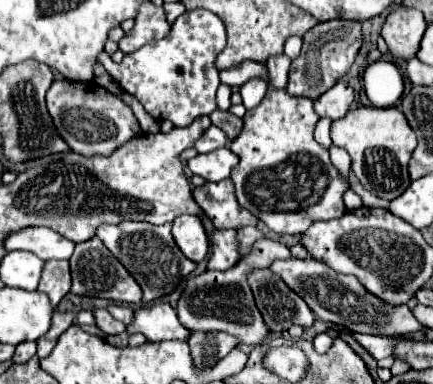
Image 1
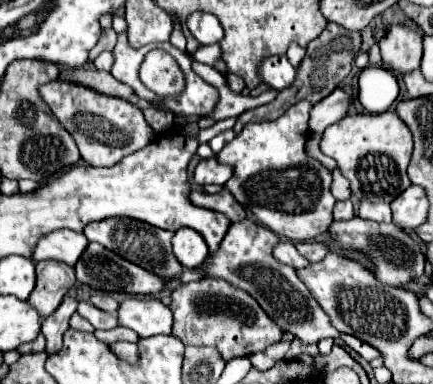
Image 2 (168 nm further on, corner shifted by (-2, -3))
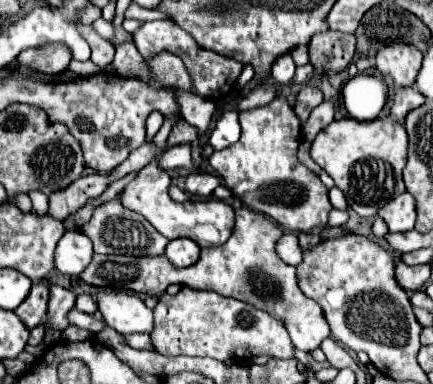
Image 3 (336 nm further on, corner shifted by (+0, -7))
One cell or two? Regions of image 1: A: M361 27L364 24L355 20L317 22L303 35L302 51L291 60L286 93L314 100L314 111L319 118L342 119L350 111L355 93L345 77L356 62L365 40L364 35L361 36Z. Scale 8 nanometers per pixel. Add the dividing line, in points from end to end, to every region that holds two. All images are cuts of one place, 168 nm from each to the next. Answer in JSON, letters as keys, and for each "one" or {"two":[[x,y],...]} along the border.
{"A":{"two":[[345,78],[340,79],[314,100]]}}

